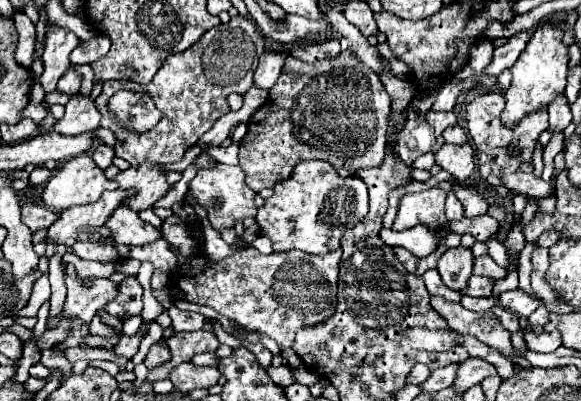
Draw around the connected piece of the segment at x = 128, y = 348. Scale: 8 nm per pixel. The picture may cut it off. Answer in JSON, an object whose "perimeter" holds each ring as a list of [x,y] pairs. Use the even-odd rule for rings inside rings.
{"perimeter":[[[140,327],[140,331],[138,331],[138,335],[134,335],[134,337],[128,337],[128,335],[122,335],[120,337],[120,341],[112,347],[112,351],[116,353],[116,355],[120,355],[120,357],[126,357],[126,359],[130,359],[132,355],[136,355],[136,351],[138,351],[138,345],[140,345],[140,339],[142,339],[142,335],[148,331],[148,327]]]}

